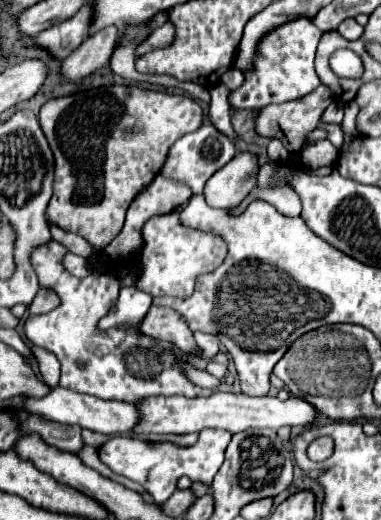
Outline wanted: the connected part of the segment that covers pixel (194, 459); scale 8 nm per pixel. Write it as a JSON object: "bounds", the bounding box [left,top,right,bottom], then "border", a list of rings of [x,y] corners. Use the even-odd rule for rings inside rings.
{"bounds":[100,431,232,503],"border":[[[202,431],[200,439],[192,447],[178,447],[174,443],[146,443],[140,439],[134,439],[130,435],[112,437],[106,441],[100,449],[100,461],[108,465],[116,475],[124,475],[136,483],[140,483],[156,503],[162,503],[172,495],[176,489],[176,481],[186,475],[192,483],[200,481],[204,485],[212,485],[212,479],[220,465],[224,463],[224,451],[230,443],[232,433],[228,431]]]}

